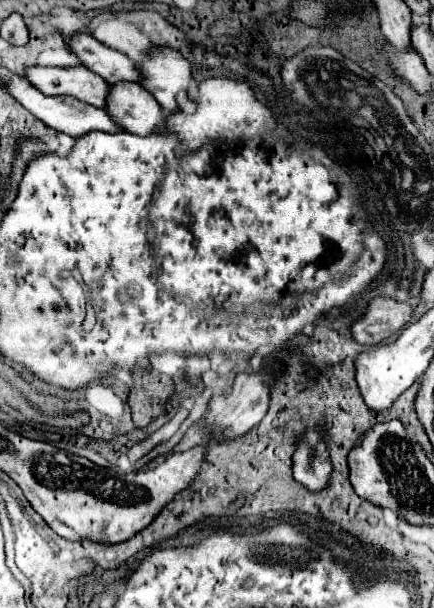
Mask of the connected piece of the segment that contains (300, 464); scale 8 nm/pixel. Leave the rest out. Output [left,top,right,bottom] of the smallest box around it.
[293,428,331,492]

